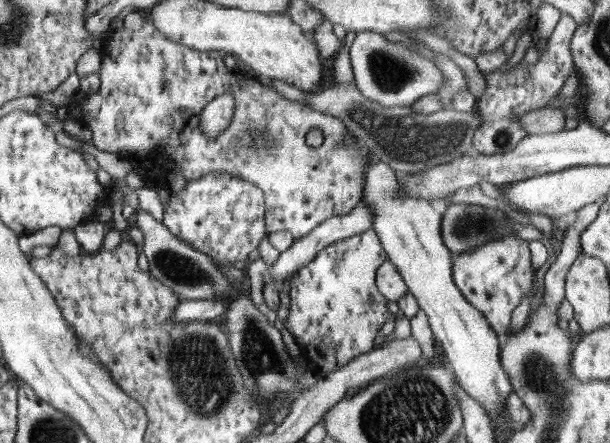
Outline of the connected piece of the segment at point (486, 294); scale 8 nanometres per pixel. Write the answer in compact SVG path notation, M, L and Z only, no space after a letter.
M502 237L460 254L455 262L454 279L463 296L483 313L498 333L500 341L510 326L510 314L530 292L534 270L530 266L528 241L519 237Z

